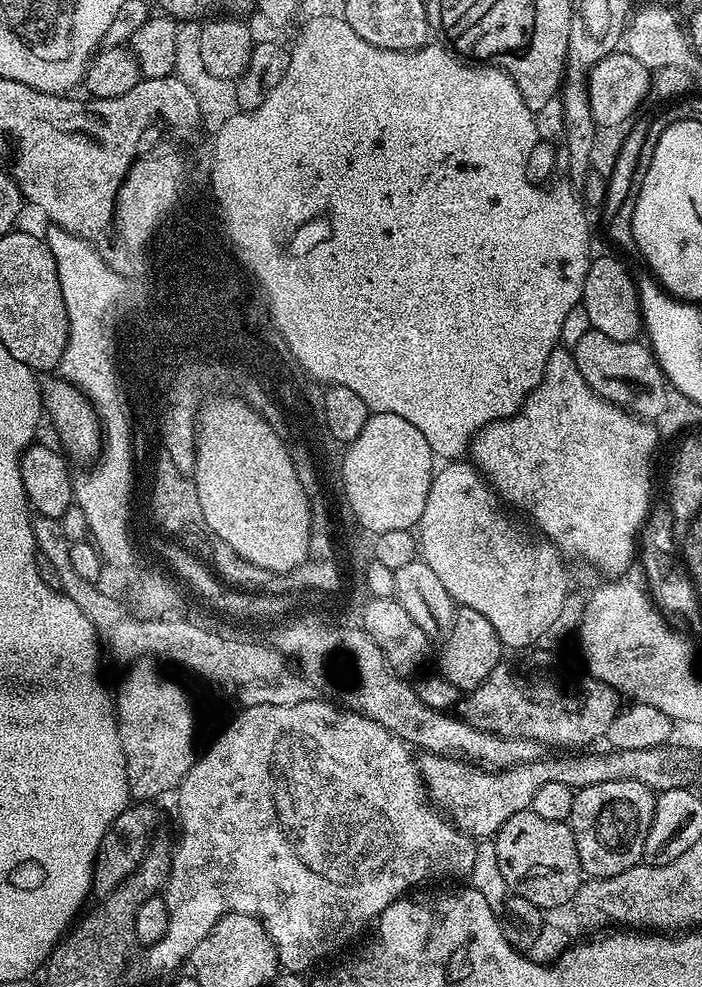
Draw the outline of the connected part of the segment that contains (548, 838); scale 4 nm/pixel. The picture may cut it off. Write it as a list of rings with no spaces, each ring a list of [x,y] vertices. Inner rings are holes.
[[[531,810],[506,818],[494,837],[496,868],[509,893],[530,898],[542,910],[556,908],[575,897],[582,883],[578,846],[574,842],[571,823],[549,822]]]

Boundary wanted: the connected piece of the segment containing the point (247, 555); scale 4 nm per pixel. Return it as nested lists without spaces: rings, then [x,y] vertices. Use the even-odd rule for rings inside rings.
[[[237,402],[238,404],[208,404],[203,405],[198,416],[198,435],[196,436],[196,467],[194,471],[194,485],[200,503],[199,515],[202,517],[202,524],[213,532],[215,539],[232,547],[242,559],[256,561],[256,564],[263,564],[267,568],[292,568],[302,564],[308,556],[310,546],[312,520],[314,508],[310,503],[307,494],[303,492],[302,484],[298,480],[295,463],[289,452],[289,445],[285,437],[280,435],[269,424],[260,424],[252,412],[248,412],[248,404]]]

